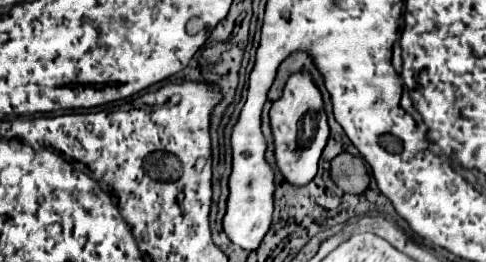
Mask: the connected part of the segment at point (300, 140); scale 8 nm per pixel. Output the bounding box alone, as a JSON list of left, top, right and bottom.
[269,73,329,187]

